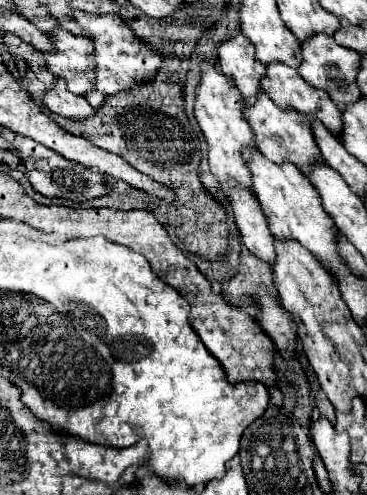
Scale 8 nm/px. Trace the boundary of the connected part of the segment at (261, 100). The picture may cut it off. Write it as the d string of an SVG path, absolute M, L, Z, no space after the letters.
M261 92L253 106L245 104L245 116L247 116L251 128L255 130L259 150L265 154L265 158L273 160L275 164L281 164L281 160L289 160L303 172L305 164L309 164L309 160L321 160L319 146L311 132L311 124L307 122L307 118L303 114L299 114L295 110L281 110L277 104L273 104L273 100L265 92Z

